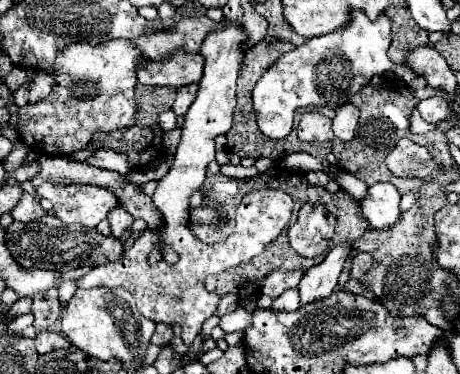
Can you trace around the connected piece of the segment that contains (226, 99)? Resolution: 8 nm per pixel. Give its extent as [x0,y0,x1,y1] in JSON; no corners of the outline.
[77,19,293,345]

